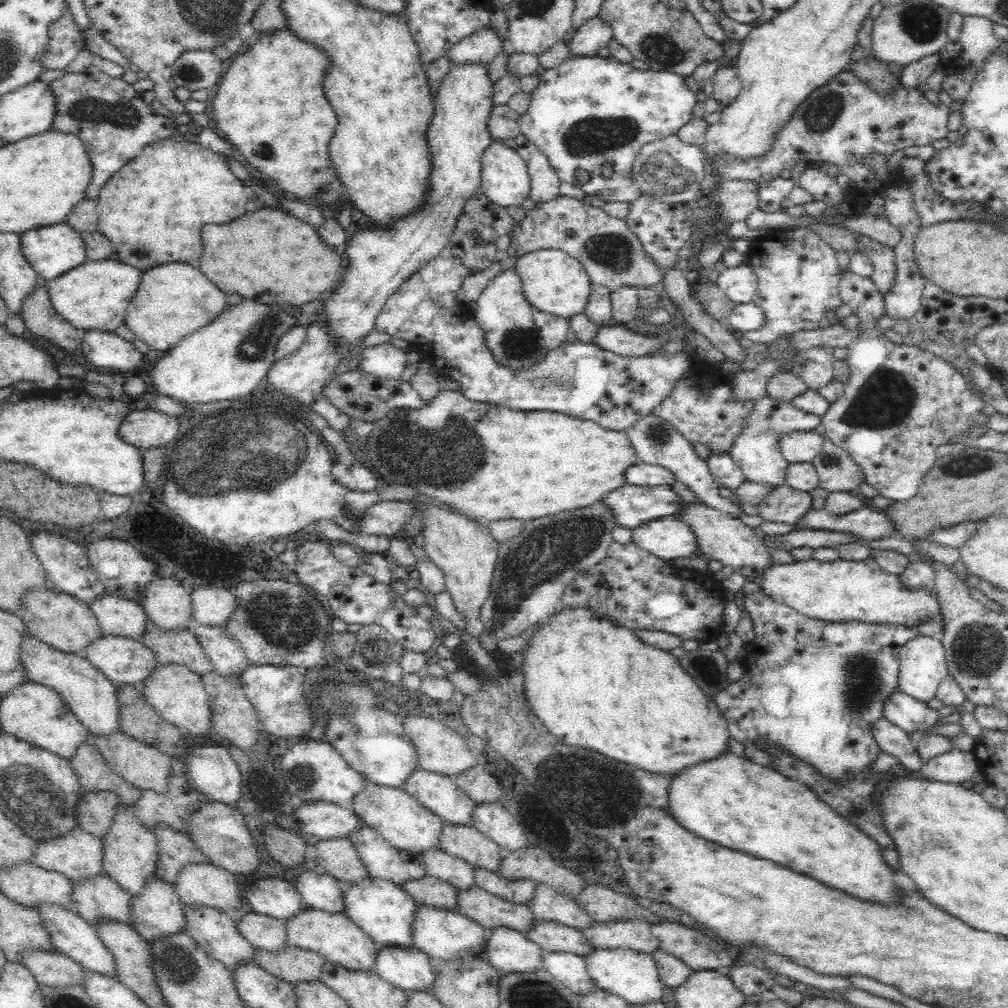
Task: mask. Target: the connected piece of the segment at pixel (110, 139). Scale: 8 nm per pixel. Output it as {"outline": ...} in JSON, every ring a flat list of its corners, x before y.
{"outline":[[96,66,76,73,67,72,49,82,48,89,55,96,56,108,50,130,79,136,91,160,92,178,84,192,86,199,94,200,106,180,128,160,140,156,142,148,151,142,168,139,175,132,173,120,154,113,130,83,106,75]]}

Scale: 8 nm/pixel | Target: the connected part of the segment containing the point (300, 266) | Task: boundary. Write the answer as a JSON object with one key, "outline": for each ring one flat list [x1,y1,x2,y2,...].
{"outline":[[262,208,256,212,246,212,230,224,206,224,202,236,204,256,200,258,200,270,226,294,236,292,240,296,252,296,252,300,258,300,260,294,276,294,278,302,298,306,302,302,314,300,320,292,334,286,334,282,345,272,341,249,338,249,340,256,334,254,334,248,326,246,310,224,300,222,298,218,288,216,282,210]]}

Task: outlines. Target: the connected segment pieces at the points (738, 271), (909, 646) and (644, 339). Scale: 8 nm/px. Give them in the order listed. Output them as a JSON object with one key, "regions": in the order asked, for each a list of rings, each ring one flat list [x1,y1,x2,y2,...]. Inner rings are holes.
{"regions":[[[745,261,740,266,724,269,720,273,717,286,737,304,746,304,752,302,756,296,757,274]],[[918,635,908,640,899,648,900,666,898,670,897,690,904,692,912,698,927,703,935,694,939,682,948,675,944,656,944,647,937,637]],[[617,324,598,327,596,336,592,336,592,342,596,346,608,349,620,356,639,357,646,356,652,350,665,346,668,337,644,335,624,328,623,324]]]}

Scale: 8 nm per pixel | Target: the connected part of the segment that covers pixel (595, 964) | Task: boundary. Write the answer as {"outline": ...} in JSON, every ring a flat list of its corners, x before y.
{"outline":[[596,949,586,956,586,967,597,989,610,992,626,1001,629,1005,643,1005,652,1001,665,1001,664,988,658,968,650,953,634,949]]}

